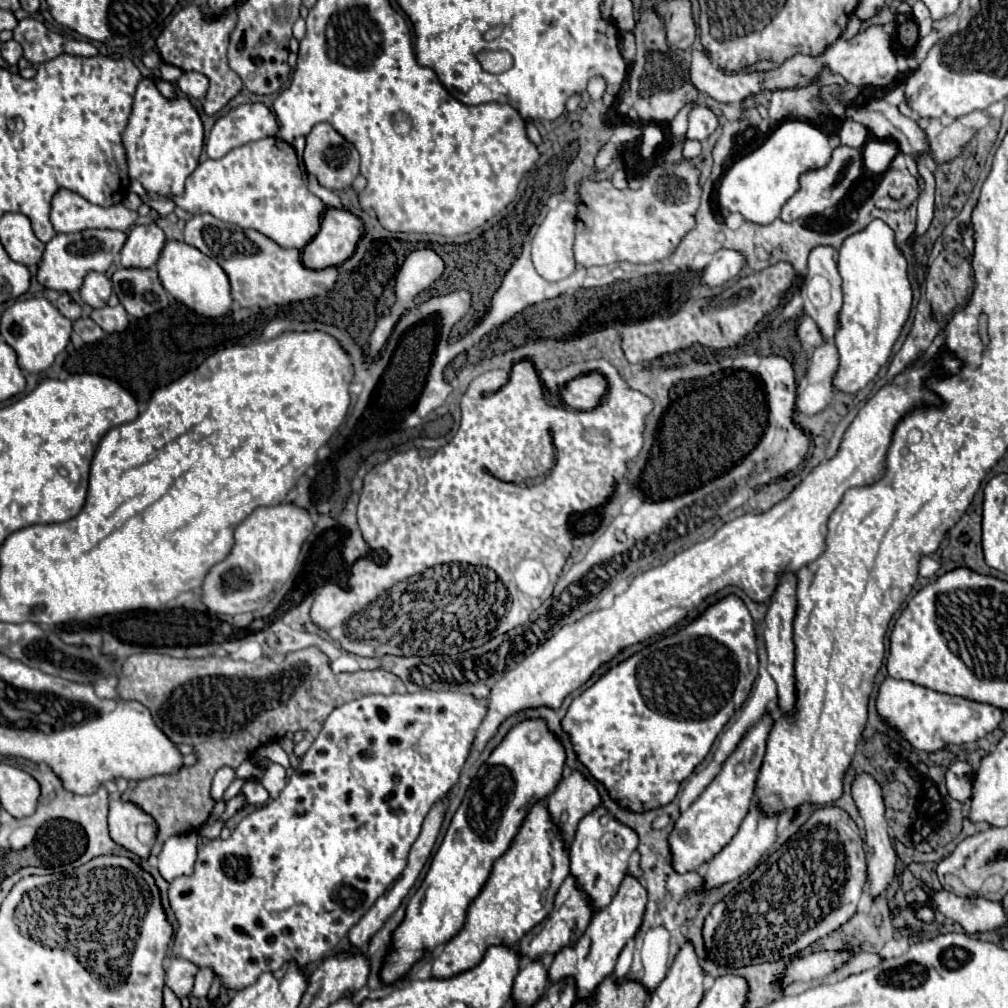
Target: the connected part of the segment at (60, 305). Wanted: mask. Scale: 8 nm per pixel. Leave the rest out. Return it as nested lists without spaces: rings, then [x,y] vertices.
[[[63,293],[63,295],[57,299],[55,307],[57,307],[67,319],[71,319],[71,321],[77,321],[77,319],[81,317],[81,307],[79,307],[79,305],[71,299],[71,295],[67,295],[67,293]]]

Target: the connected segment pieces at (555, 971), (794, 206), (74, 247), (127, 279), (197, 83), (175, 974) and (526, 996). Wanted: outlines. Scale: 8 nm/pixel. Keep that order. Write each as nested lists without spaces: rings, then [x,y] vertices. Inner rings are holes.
[[[627,873],[613,901],[607,907],[601,907],[593,913],[585,933],[575,941],[575,945],[563,947],[555,955],[551,963],[551,981],[559,981],[559,977],[573,975],[575,981],[579,981],[579,997],[583,997],[583,993],[591,993],[591,989],[595,989],[595,985],[599,985],[603,977],[613,973],[617,955],[641,927],[645,905],[647,905],[647,889],[643,887],[641,879]]]
[[[835,147],[833,149],[833,159],[831,165],[827,165],[827,169],[819,169],[815,173],[805,173],[803,181],[801,181],[801,189],[799,193],[795,193],[795,197],[791,197],[783,209],[781,209],[781,219],[785,223],[791,223],[795,219],[805,219],[809,215],[821,215],[825,213],[825,209],[835,207],[839,203],[839,199],[847,193],[847,189],[851,187],[851,183],[861,175],[863,169],[863,161],[861,161],[861,149],[851,149],[851,147]]]
[[[87,229],[87,231],[79,231],[79,233],[55,235],[45,247],[43,261],[37,271],[37,281],[41,285],[45,285],[47,289],[55,289],[61,293],[79,291],[87,273],[91,273],[91,271],[105,273],[111,267],[111,263],[123,249],[125,241],[127,241],[127,233],[119,231],[119,229],[107,229],[107,231]]]
[[[119,269],[113,275],[113,291],[135,319],[149,317],[169,305],[169,295],[159,281],[157,269]]]
[[[189,71],[189,73],[183,73],[177,81],[179,89],[187,95],[187,97],[195,97],[195,99],[203,99],[205,93],[207,93],[207,77],[201,75],[201,73],[195,73],[195,71]]]
[[[169,957],[169,961],[167,961],[167,985],[179,997],[185,997],[193,989],[193,981],[195,981],[197,971],[199,969],[195,963],[191,963],[183,957]]]
[[[529,959],[521,965],[521,971],[513,985],[513,997],[519,1005],[533,1005],[543,989],[549,985],[549,967],[541,959]]]

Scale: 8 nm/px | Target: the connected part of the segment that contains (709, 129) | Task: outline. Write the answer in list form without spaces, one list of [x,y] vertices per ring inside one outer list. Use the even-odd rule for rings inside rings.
[[[695,105],[689,111],[689,129],[687,129],[687,139],[697,139],[703,141],[707,139],[713,131],[717,129],[717,117],[709,107]]]

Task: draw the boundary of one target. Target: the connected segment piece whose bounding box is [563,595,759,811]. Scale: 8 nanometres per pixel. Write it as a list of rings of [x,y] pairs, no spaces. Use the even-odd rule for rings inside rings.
[[[729,595],[727,599],[715,603],[713,607],[709,607],[701,617],[697,617],[697,621],[689,623],[687,627],[679,629],[675,635],[671,637],[663,637],[651,645],[647,645],[643,651],[639,651],[637,655],[633,655],[631,659],[619,663],[617,667],[609,669],[593,687],[589,687],[585,693],[581,693],[579,697],[573,699],[573,703],[569,705],[569,711],[563,719],[563,727],[571,737],[571,743],[581,759],[583,765],[587,765],[587,769],[591,771],[591,775],[599,781],[603,781],[603,785],[607,787],[607,791],[611,793],[613,799],[617,799],[621,805],[631,807],[633,811],[647,811],[647,809],[655,809],[661,805],[667,805],[669,801],[673,801],[673,797],[679,791],[681,781],[685,781],[695,767],[707,757],[713,741],[717,739],[717,735],[721,733],[721,729],[725,727],[725,723],[729,721],[729,717],[741,707],[741,703],[747,699],[753,681],[757,677],[757,669],[759,669],[759,661],[757,661],[757,639],[755,639],[755,631],[753,631],[753,619],[745,607],[745,603],[735,597]]]

